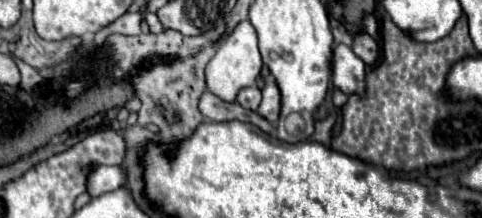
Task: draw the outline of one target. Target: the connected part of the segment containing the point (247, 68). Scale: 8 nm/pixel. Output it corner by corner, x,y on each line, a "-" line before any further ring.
241,21
229,35
227,39
219,45
217,53
211,57
211,61
205,67
205,81
207,81
207,91
217,95
223,101
235,101
237,93
245,87
255,85
257,75
261,73
263,61
261,53
257,49
257,33
249,21

